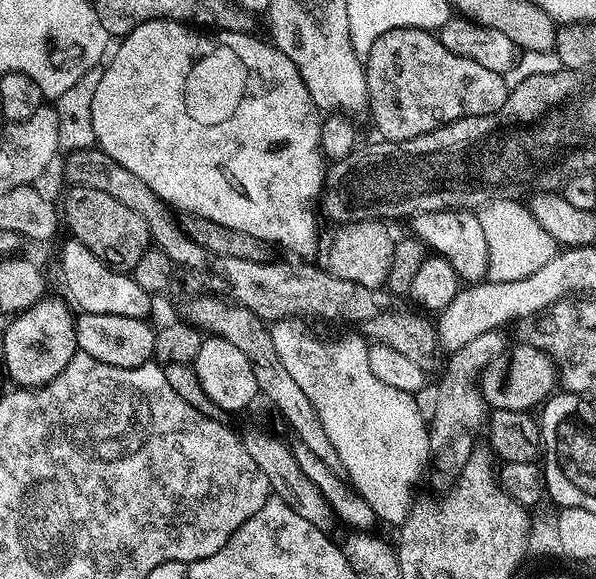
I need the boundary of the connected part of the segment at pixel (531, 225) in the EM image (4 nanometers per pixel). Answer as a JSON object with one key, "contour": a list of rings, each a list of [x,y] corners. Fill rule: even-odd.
{"contour":[[[496,199],[477,212],[480,229],[484,229],[484,241],[488,241],[488,275],[493,281],[520,281],[520,277],[532,277],[536,269],[548,265],[560,247],[548,233],[544,233],[540,221],[531,213],[525,202],[513,199]]]}

